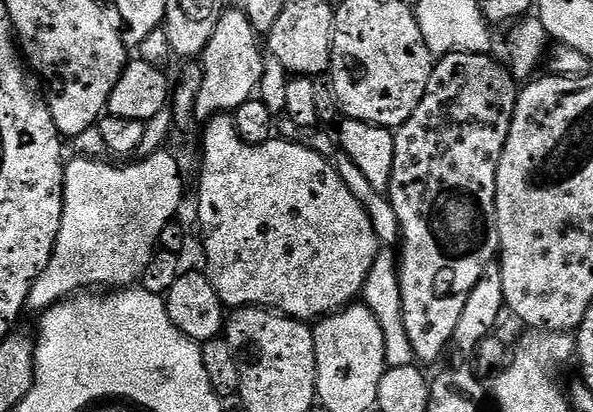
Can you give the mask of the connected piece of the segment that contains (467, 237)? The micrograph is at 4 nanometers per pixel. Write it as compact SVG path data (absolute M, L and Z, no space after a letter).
M449 53L440 56L434 62L429 79L427 93L421 99L417 111L394 130L395 146L393 147L393 175L391 185L387 188L386 196L389 198L393 211L396 213L396 221L399 224L401 248L397 253L399 263L399 286L401 287L401 307L405 319L405 335L409 335L409 343L415 352L415 361L435 361L455 340L457 322L461 320L461 311L465 302L469 299L469 293L481 283L481 279L496 264L499 256L499 232L497 231L497 207L495 196L497 195L497 167L501 163L501 155L505 143L509 139L509 127L513 119L515 104L519 98L517 82L511 75L508 66L500 63L493 56L486 53Z

